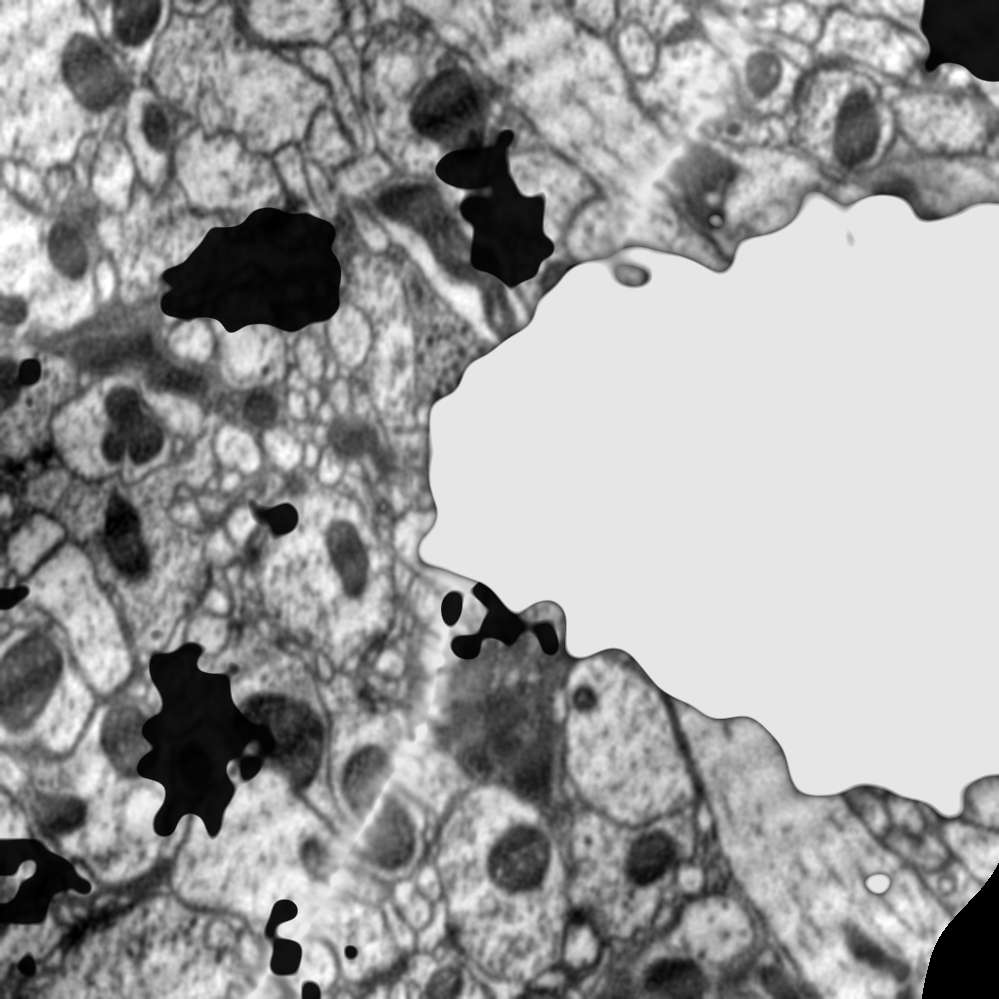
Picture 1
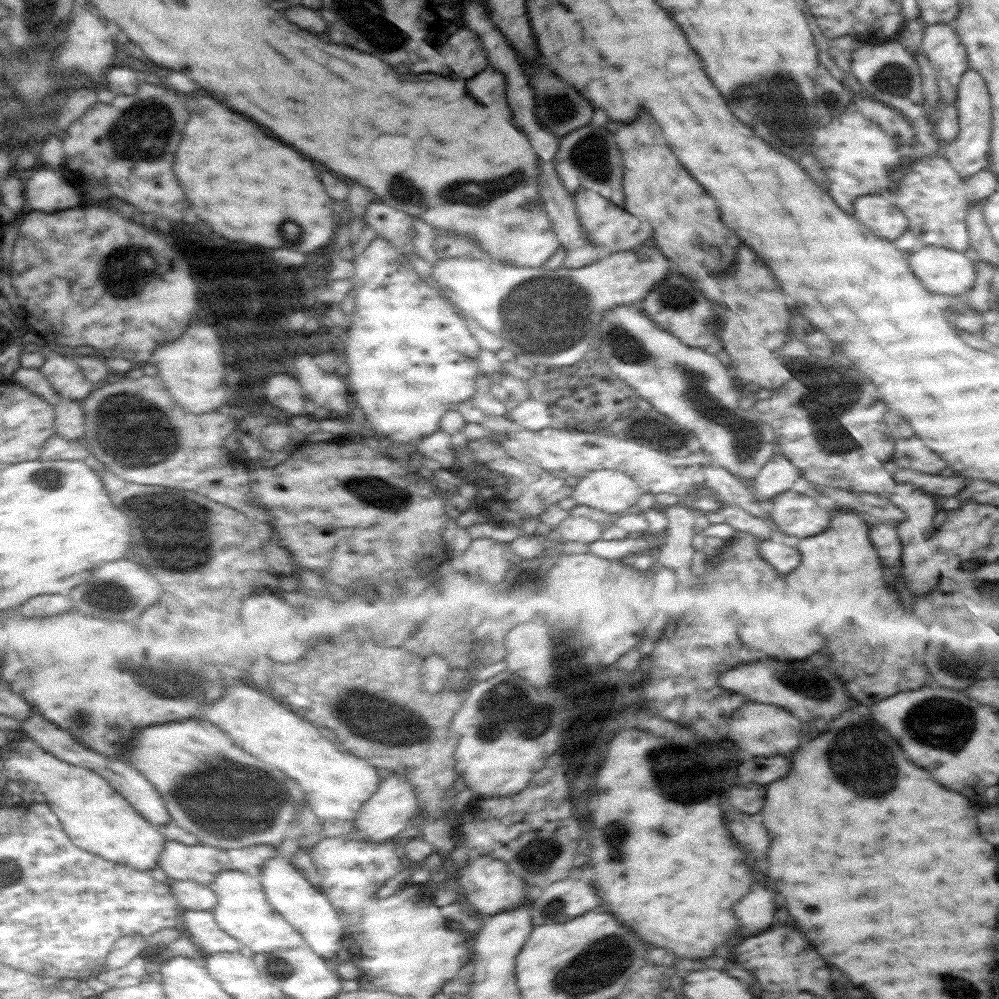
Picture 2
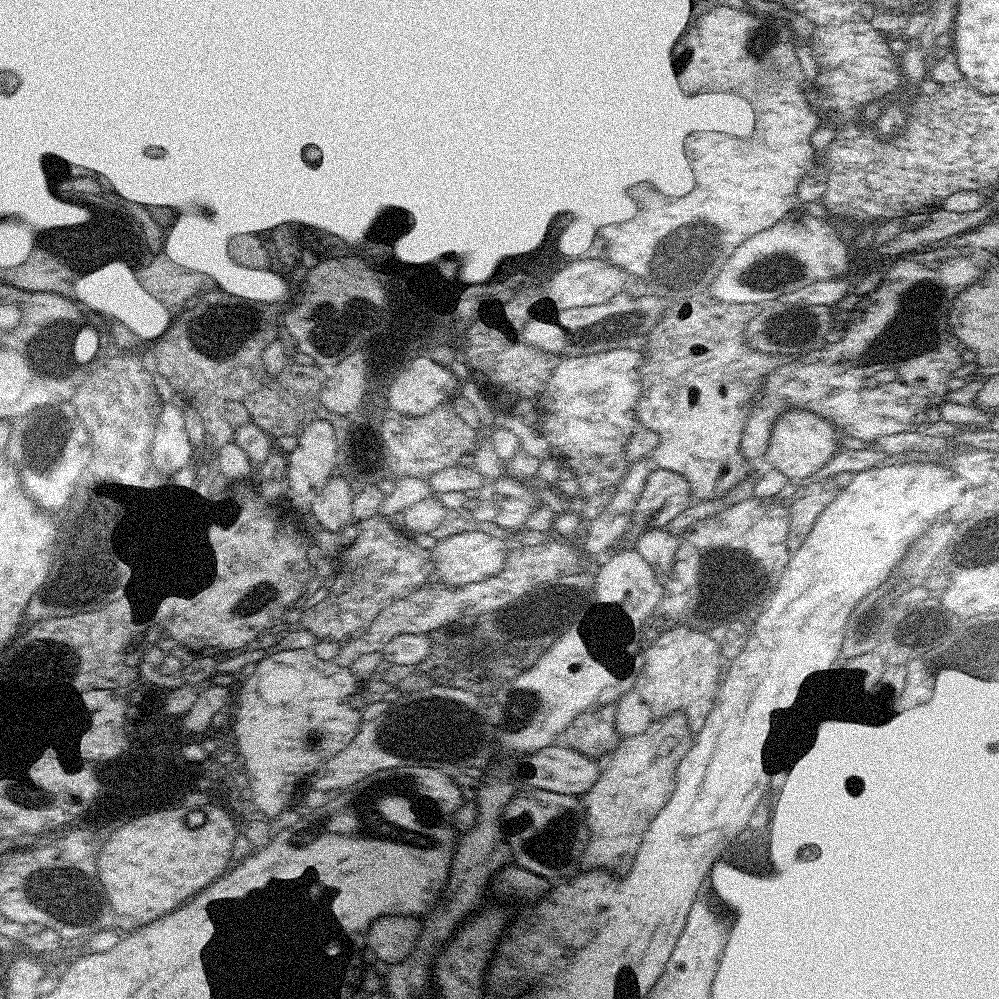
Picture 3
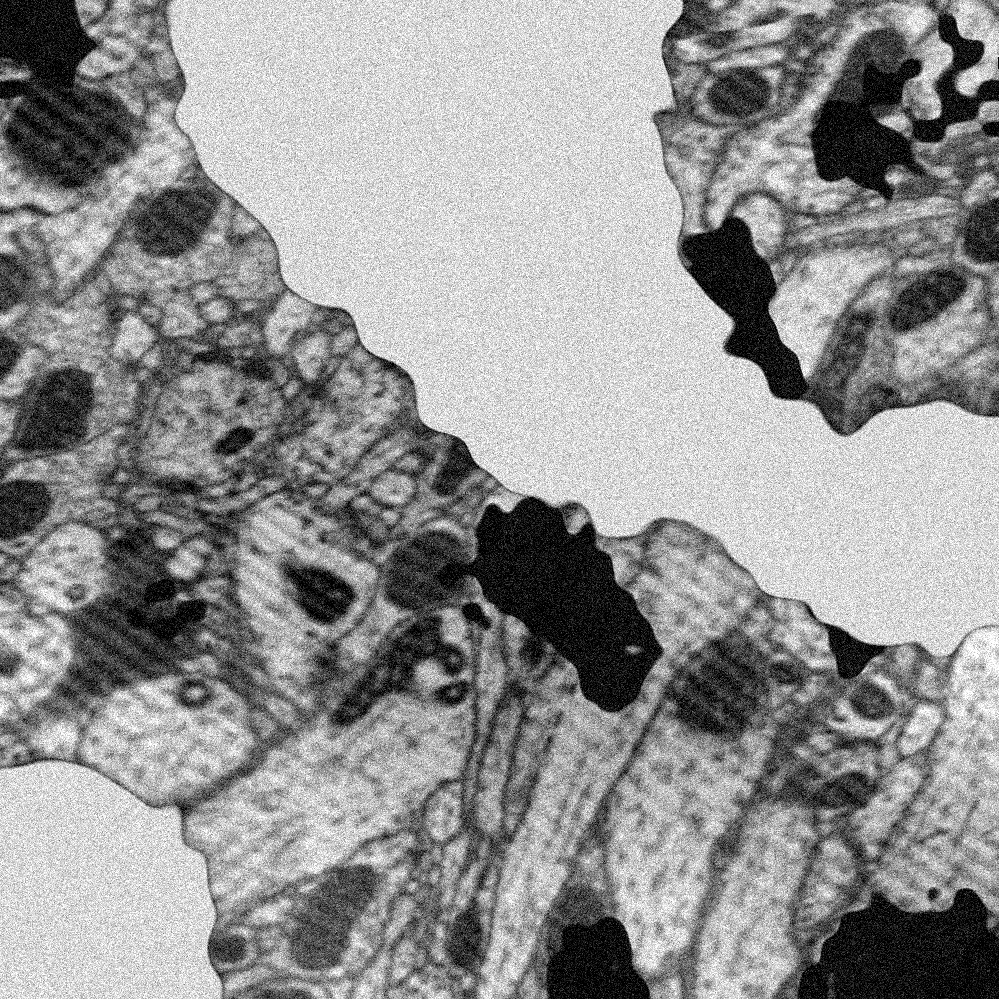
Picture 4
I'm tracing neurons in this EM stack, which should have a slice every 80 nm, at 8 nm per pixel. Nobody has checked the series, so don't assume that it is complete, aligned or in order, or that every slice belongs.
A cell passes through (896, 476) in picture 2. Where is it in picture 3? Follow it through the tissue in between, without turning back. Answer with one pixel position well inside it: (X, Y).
(845, 461)

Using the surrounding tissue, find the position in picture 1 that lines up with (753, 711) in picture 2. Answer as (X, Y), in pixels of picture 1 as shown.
(133, 188)

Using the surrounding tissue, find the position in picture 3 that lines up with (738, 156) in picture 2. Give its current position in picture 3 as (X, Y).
(697, 831)

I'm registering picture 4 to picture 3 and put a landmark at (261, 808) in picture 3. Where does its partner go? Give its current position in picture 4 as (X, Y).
(278, 682)

